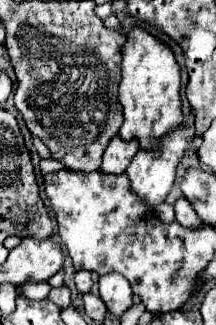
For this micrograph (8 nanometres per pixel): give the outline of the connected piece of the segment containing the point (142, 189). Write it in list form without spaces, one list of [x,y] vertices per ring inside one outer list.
[[[189,114],[189,120],[187,120],[187,126],[179,126],[173,134],[169,134],[163,142],[161,142],[161,148],[155,148],[153,152],[137,152],[135,158],[131,160],[131,166],[127,168],[127,176],[129,176],[129,182],[131,182],[131,192],[143,202],[147,204],[149,208],[155,208],[157,204],[165,202],[165,196],[175,180],[175,170],[177,170],[177,164],[181,162],[191,138],[193,138],[193,114]]]

